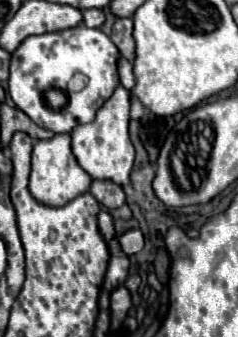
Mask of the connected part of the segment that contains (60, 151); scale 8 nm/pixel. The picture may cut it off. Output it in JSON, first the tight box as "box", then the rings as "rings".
{"box":[29,133,91,207],"rings":[[[67,133],[55,135],[47,141],[35,141],[33,143],[33,155],[31,155],[31,177],[29,177],[29,191],[31,195],[51,207],[63,207],[71,199],[83,195],[91,187],[91,175],[83,171],[71,153],[71,137]]]}

